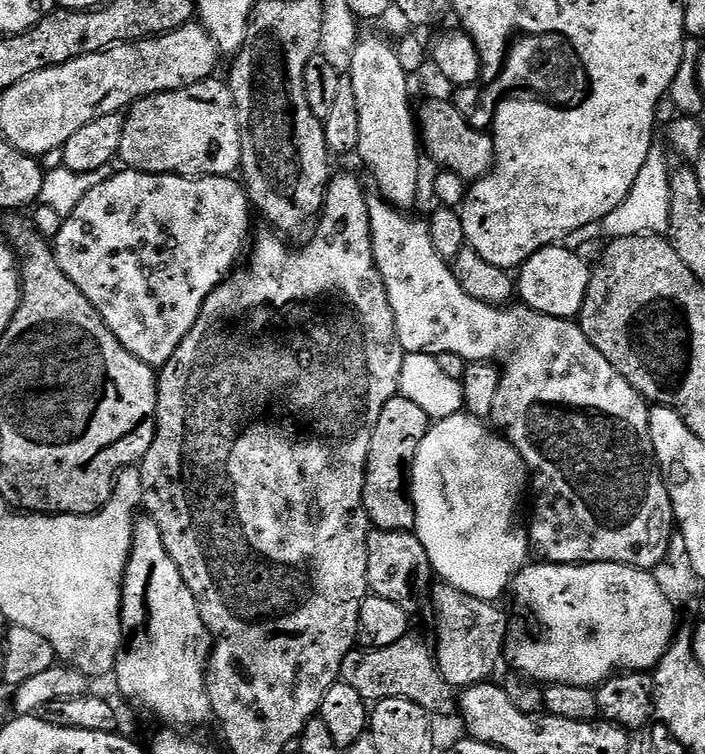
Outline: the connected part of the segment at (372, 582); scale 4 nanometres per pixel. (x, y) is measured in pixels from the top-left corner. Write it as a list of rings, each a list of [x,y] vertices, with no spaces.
[[[372,530],[368,534],[368,591],[378,598],[398,602],[409,610],[420,600],[420,595],[429,591],[434,580],[432,563],[422,542],[412,532],[385,532]]]

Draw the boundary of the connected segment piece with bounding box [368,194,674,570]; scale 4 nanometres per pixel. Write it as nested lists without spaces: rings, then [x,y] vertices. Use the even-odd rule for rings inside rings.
[[[372,194],[368,196],[368,213],[370,214],[370,230],[372,231],[372,245],[374,246],[374,262],[384,279],[384,285],[390,298],[390,310],[394,310],[394,322],[398,342],[404,347],[405,353],[429,352],[438,357],[443,352],[458,354],[465,362],[495,362],[502,369],[498,394],[494,398],[494,410],[490,420],[497,429],[506,431],[506,439],[510,441],[522,454],[530,473],[530,492],[536,495],[532,504],[532,524],[530,523],[530,552],[537,561],[545,564],[597,564],[610,562],[611,564],[628,564],[632,568],[653,570],[667,558],[668,547],[674,533],[674,517],[672,515],[672,499],[668,487],[664,484],[662,469],[656,460],[656,451],[650,438],[649,401],[640,395],[602,354],[582,334],[579,323],[572,320],[559,320],[536,312],[523,302],[513,303],[511,306],[497,306],[478,302],[478,298],[470,298],[466,290],[458,282],[455,271],[449,261],[444,260],[438,250],[434,250],[434,242],[430,242],[427,223],[423,219],[415,220],[407,211],[395,208],[383,196]]]

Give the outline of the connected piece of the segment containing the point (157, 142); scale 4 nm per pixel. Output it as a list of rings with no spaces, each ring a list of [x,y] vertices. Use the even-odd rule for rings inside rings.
[[[209,78],[178,90],[159,92],[137,100],[127,109],[120,142],[119,163],[133,172],[153,172],[163,176],[232,176],[240,172],[242,134],[234,106],[232,89],[223,79]]]

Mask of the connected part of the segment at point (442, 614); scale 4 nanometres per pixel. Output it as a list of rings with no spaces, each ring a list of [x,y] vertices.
[[[443,582],[437,583],[431,589],[431,596],[432,608],[436,611],[434,651],[442,678],[446,678],[453,690],[463,690],[491,681],[495,677],[492,675],[495,674],[496,667],[504,660],[509,617],[503,616],[496,609],[495,603],[474,598]]]

